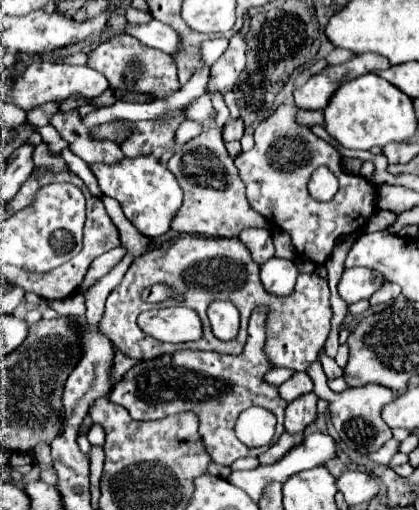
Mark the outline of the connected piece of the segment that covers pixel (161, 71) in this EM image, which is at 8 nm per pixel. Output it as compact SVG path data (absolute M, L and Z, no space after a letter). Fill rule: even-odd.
M117 34L117 36L111 36L109 40L101 42L89 54L87 66L101 72L109 80L111 90L139 92L139 94L147 96L147 102L155 102L159 98L169 98L171 94L175 94L179 90L179 80L177 80L177 70L175 70L173 58L161 50L153 50L153 48L133 40L133 36ZM129 72L135 74L135 78L131 82L125 80Z

